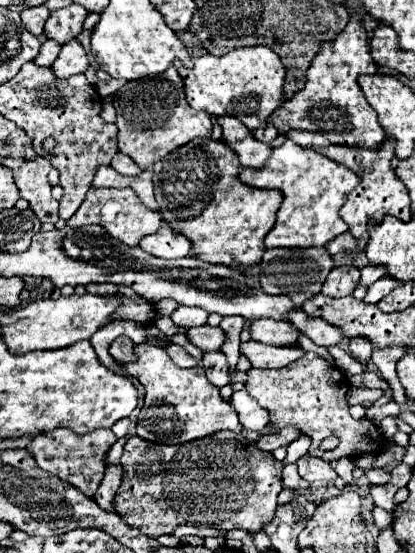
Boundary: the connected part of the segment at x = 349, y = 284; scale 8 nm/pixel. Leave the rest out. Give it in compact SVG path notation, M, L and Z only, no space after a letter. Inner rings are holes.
M333 267L323 283L323 293L329 297L345 297L351 295L357 285L359 285L357 267Z

